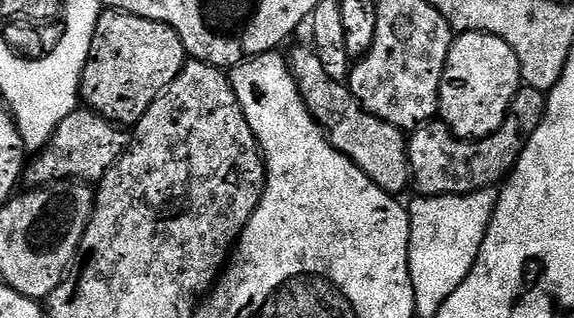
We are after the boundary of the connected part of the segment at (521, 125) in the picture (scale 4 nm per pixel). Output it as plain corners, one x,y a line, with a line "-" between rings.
522,85
511,101
503,125
482,139
459,139
453,130
440,121
430,121
408,136
409,174
416,194
466,195
479,189
497,187
509,178
513,166
519,161
531,133
539,129
545,116
546,92

